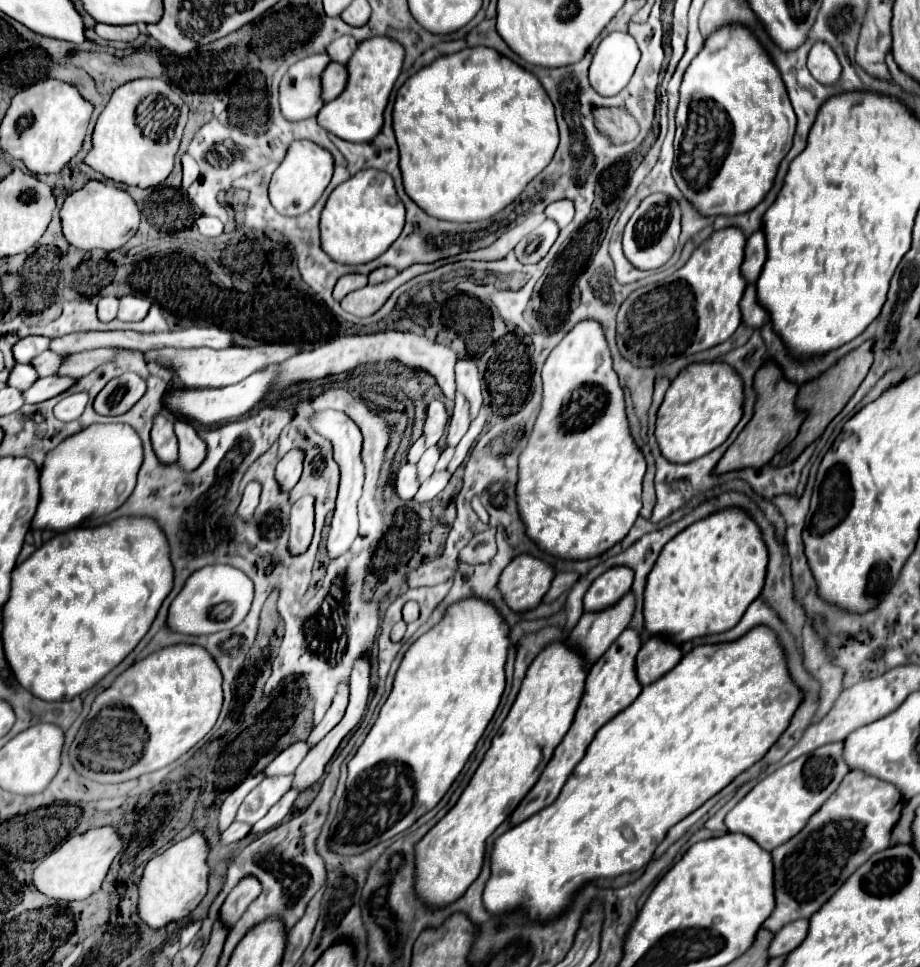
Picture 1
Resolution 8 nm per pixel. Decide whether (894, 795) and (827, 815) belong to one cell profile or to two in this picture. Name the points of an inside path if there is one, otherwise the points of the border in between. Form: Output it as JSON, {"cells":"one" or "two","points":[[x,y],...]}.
{"cells":"one","points":[[864,802]]}

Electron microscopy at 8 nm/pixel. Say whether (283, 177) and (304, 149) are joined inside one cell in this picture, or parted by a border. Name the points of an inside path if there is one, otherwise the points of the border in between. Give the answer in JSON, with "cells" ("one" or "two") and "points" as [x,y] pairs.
{"cells":"one","points":[[295,163]]}

